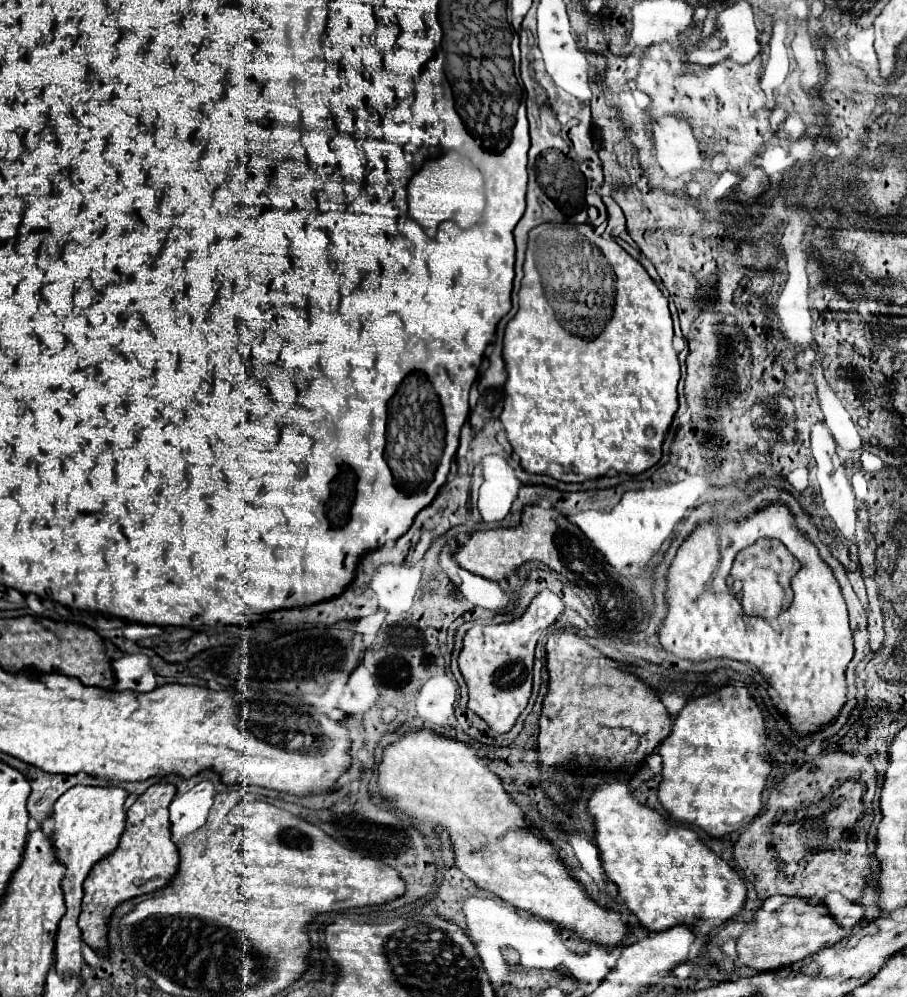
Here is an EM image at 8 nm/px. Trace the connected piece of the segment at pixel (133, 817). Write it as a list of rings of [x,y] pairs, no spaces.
[[[155,783],[137,801],[127,809],[125,833],[121,835],[119,847],[93,865],[89,877],[83,883],[83,911],[79,917],[79,927],[83,931],[83,939],[91,949],[105,951],[107,949],[107,917],[115,909],[117,903],[151,893],[161,889],[177,871],[179,853],[175,843],[171,841],[171,823],[169,823],[169,803],[173,801],[177,787],[171,783]]]

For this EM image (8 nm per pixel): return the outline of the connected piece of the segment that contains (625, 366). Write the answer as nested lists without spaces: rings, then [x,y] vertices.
[[[543,223],[531,231],[527,257],[525,257],[525,277],[519,291],[519,311],[507,323],[503,337],[503,361],[507,371],[505,381],[505,405],[501,413],[503,429],[513,451],[519,455],[521,465],[529,473],[545,473],[565,483],[581,483],[601,475],[617,473],[643,473],[661,459],[663,433],[669,429],[671,419],[677,411],[677,383],[679,383],[679,361],[677,351],[673,349],[673,321],[669,313],[667,299],[661,289],[653,283],[645,267],[635,261],[617,241],[603,239],[595,233],[591,225],[561,225],[561,223]]]

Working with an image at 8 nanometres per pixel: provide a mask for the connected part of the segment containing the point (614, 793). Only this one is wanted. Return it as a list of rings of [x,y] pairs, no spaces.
[[[607,771],[599,773],[599,777],[601,781],[595,785],[587,803],[587,811],[595,823],[595,843],[607,877],[617,885],[619,895],[637,915],[641,925],[645,925],[649,931],[689,925],[699,935],[707,935],[711,929],[733,919],[745,903],[745,883],[739,873],[731,869],[719,855],[715,855],[693,829],[685,825],[673,825],[657,811],[643,805],[623,779],[617,779]]]

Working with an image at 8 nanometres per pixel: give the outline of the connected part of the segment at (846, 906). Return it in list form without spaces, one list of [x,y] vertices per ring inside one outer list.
[[[829,893],[829,895],[823,899],[823,905],[829,909],[831,917],[833,917],[833,919],[837,921],[837,925],[841,925],[841,927],[857,925],[857,923],[865,917],[865,911],[863,911],[863,905],[861,905],[861,903],[849,901],[849,899],[845,899],[843,895],[839,895],[839,893]]]

